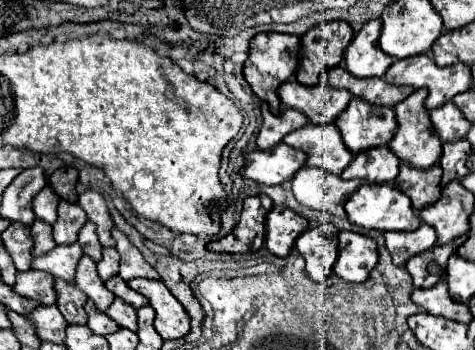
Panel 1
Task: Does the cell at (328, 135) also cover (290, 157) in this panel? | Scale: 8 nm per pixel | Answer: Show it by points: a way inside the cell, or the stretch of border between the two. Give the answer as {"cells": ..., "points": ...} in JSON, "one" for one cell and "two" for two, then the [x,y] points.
{"cells":"two","points":[[283,141],[286,144],[288,144],[288,146],[292,146],[292,148],[297,148],[298,150],[303,150],[306,153],[306,165]]}

